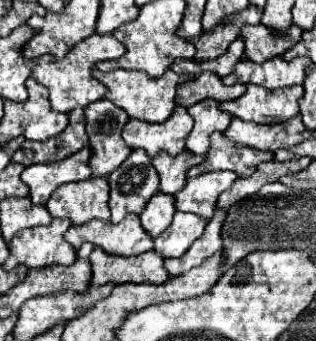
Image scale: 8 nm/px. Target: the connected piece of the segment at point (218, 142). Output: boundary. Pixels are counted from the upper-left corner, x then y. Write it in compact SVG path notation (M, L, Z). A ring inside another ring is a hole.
M212 134L210 150L204 162L190 168L186 176L192 178L212 170L230 170L230 172L236 172L240 178L246 178L256 170L260 162L266 162L266 160L272 160L272 152L250 150L246 146L232 146L232 142L226 142L226 138L222 138L222 134Z

